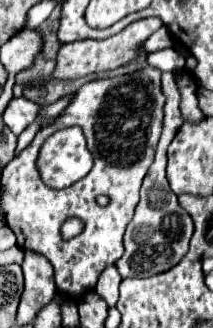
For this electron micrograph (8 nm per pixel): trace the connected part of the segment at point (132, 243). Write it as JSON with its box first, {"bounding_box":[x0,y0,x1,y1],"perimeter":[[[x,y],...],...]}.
{"bounding_box":[95,72,193,308],"perimeter":[[[163,72],[161,86],[163,86],[163,96],[167,98],[165,116],[163,116],[163,130],[161,130],[161,138],[159,138],[157,144],[155,162],[151,164],[147,176],[143,178],[141,200],[135,208],[135,216],[133,216],[133,220],[129,222],[129,226],[125,230],[125,238],[123,238],[125,254],[117,260],[117,264],[115,264],[117,268],[109,266],[109,268],[103,270],[103,274],[99,276],[99,282],[95,286],[95,292],[107,302],[109,308],[113,308],[117,304],[121,278],[147,278],[147,276],[161,274],[161,272],[173,268],[179,262],[179,258],[183,258],[187,254],[189,240],[191,240],[191,234],[193,234],[193,220],[179,206],[177,196],[171,192],[166,177],[167,148],[171,144],[173,136],[177,134],[177,130],[184,123],[181,114],[179,114],[179,90],[175,86],[175,78],[173,78],[171,72]]]}

